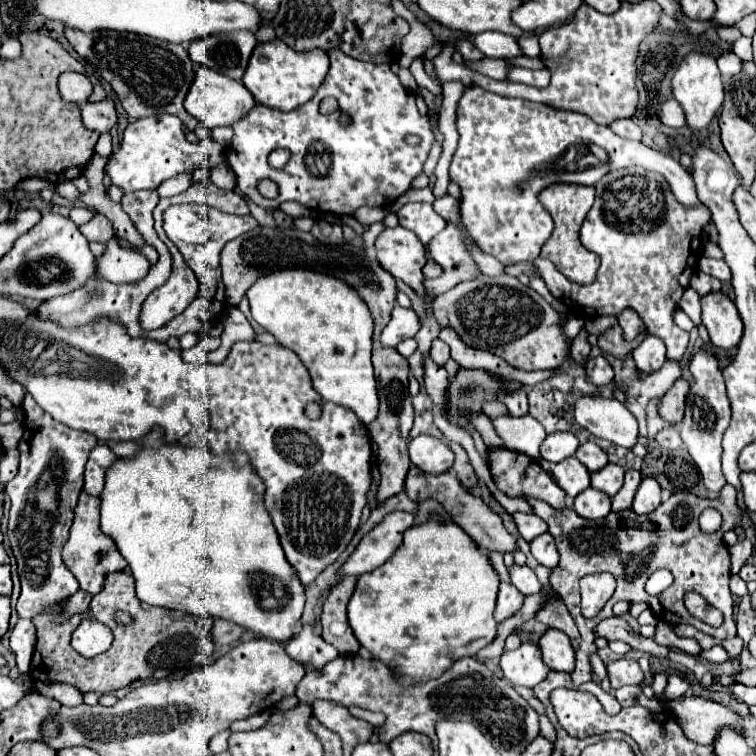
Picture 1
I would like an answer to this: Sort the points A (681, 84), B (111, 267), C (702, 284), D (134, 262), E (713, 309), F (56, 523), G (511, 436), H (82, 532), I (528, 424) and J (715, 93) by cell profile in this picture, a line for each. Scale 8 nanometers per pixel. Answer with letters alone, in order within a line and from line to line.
A J
B D
C
E
F
G I
H

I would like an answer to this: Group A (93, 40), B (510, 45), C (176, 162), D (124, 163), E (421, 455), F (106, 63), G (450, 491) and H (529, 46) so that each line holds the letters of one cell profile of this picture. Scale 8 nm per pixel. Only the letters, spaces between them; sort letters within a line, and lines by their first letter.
A F
B
C D
E
G
H

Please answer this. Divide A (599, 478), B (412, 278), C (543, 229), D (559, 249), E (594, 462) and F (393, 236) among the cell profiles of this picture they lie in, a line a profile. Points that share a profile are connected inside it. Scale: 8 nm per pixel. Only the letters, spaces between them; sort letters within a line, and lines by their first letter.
A
B F
C
D
E

